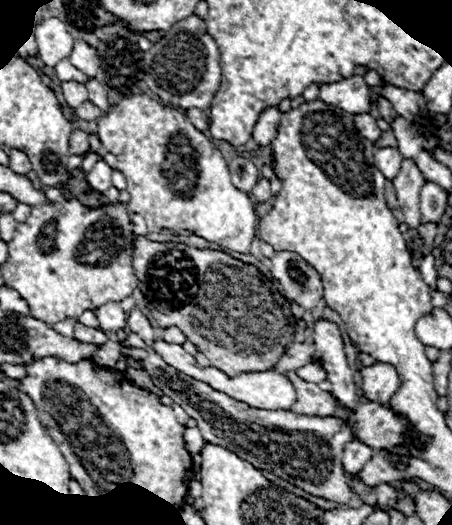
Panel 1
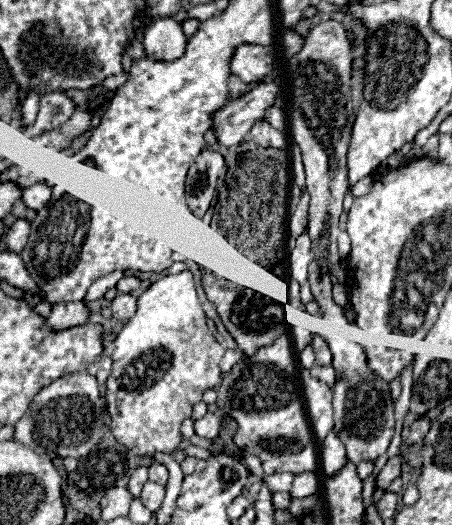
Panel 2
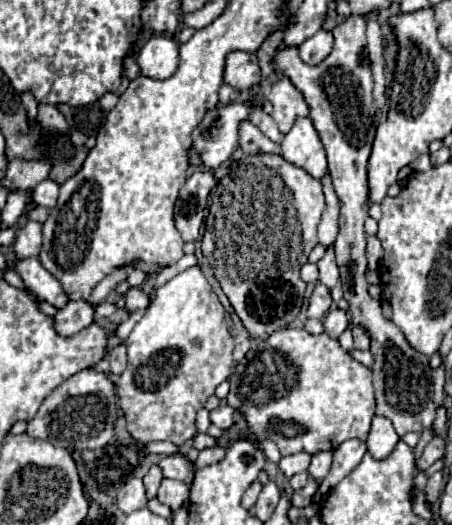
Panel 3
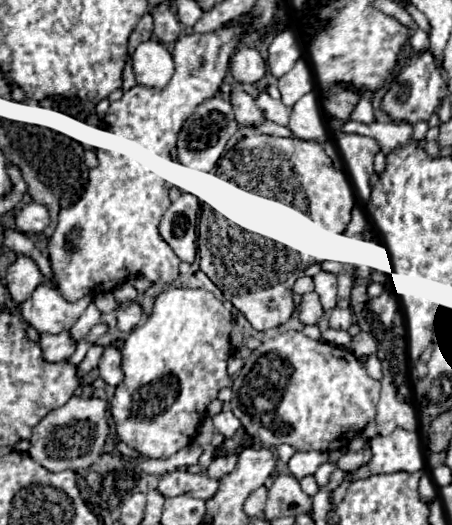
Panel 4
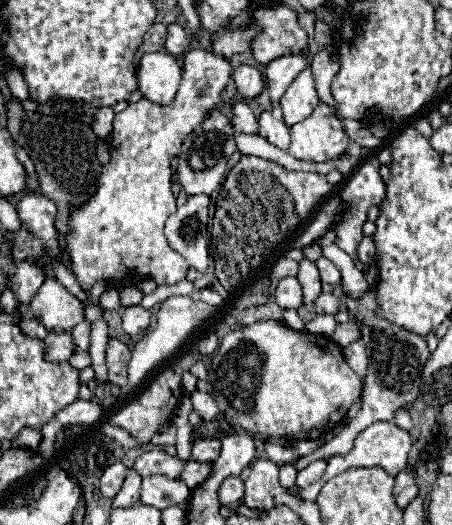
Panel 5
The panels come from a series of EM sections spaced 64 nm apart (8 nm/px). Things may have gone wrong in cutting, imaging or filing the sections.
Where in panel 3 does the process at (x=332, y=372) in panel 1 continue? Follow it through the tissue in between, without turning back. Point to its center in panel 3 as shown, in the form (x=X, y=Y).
(x=217, y=138)

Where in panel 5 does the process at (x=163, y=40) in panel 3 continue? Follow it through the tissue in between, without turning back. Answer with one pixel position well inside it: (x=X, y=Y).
(x=158, y=74)

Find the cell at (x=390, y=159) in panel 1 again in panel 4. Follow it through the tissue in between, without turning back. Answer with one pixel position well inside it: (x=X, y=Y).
(x=32, y=219)

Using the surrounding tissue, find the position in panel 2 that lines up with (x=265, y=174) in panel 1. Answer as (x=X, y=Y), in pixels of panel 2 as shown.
(x=116, y=288)

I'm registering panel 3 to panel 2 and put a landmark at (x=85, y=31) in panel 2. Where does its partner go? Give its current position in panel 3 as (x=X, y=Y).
(x=83, y=47)

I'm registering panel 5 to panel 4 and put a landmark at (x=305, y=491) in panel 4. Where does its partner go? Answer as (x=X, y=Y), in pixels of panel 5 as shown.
(x=285, y=482)

